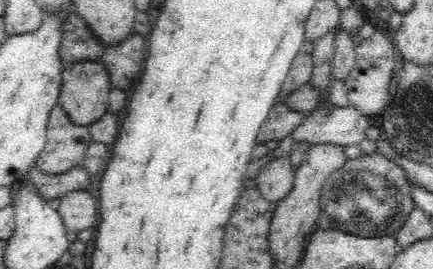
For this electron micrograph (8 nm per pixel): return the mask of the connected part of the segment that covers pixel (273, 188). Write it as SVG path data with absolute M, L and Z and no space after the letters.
M289 156L273 158L261 166L256 178L262 197L273 203L284 199L293 189L296 168Z

